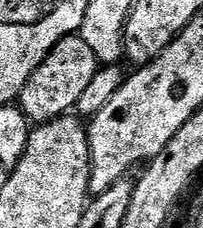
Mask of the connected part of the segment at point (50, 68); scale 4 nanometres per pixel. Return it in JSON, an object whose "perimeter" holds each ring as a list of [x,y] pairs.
{"perimeter":[[[78,35],[64,37],[46,55],[46,59],[30,75],[26,87],[18,98],[20,110],[27,115],[29,122],[43,123],[55,121],[58,117],[71,114],[86,87],[94,79],[98,70],[98,62],[94,51],[86,47],[86,43]]]}

